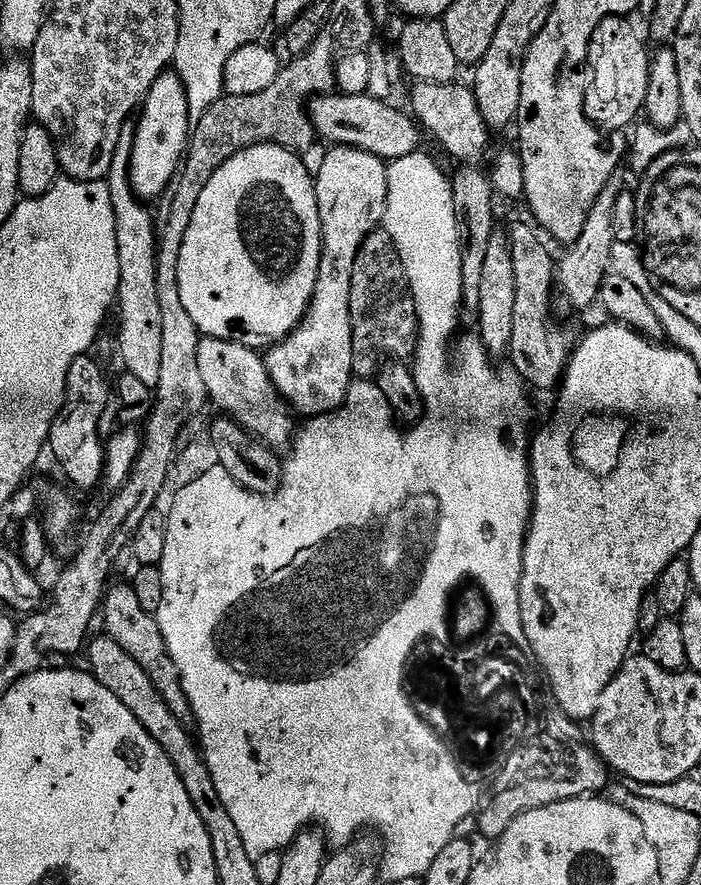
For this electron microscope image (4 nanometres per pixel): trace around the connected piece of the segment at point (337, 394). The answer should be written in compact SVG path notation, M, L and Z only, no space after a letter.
M332 146L326 151L326 162L315 176L316 197L320 211L320 269L318 282L306 314L291 334L279 344L267 349L264 364L278 395L301 417L311 418L335 412L344 405L350 386L354 383L354 342L352 341L352 319L350 318L350 281L354 278L354 261L362 242L384 223L384 211L388 205L388 164L374 154L357 148Z

